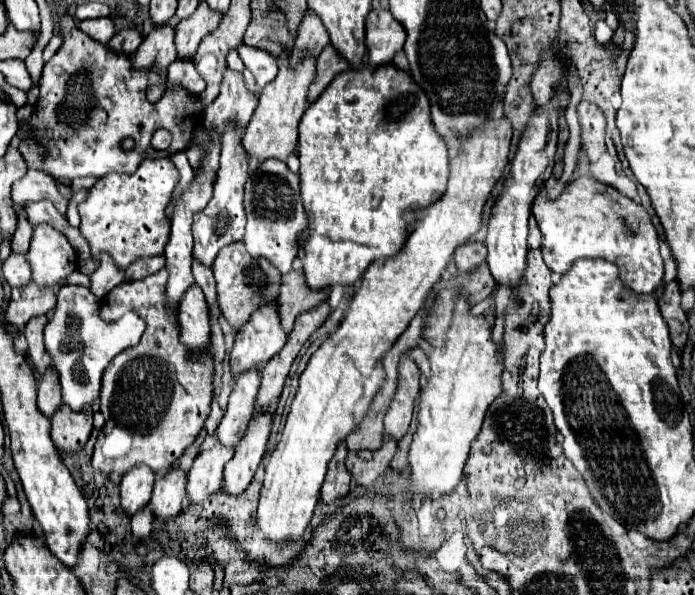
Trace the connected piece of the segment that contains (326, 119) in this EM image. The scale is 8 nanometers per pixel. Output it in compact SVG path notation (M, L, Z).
M386 64L380 68L362 66L360 70L346 70L346 72L338 74L334 78L334 82L330 82L330 86L318 96L318 100L312 102L312 106L304 112L304 116L300 120L298 156L300 156L300 194L302 194L302 202L304 202L308 220L310 220L310 228L308 228L306 238L300 242L298 256L302 260L306 282L308 282L310 290L316 290L316 292L322 288L334 286L334 284L342 284L342 286L356 284L374 260L398 254L408 236L408 220L406 220L408 208L428 208L428 206L432 206L432 202L442 198L442 194L446 190L446 182L448 182L448 172L450 172L448 150L446 150L446 144L442 142L442 138L438 138L438 134L434 132L434 126L430 122L430 102L428 102L426 94L412 80L412 76L408 72L398 70L392 64Z

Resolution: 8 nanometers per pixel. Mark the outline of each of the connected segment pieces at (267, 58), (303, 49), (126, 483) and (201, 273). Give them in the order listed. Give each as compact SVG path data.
M240 46L238 50L244 66L254 74L256 82L258 84L268 84L270 80L276 78L278 74L278 64L274 60L274 56L266 54L264 50L258 50L258 48L250 48L250 46Z
M308 10L298 28L298 38L290 54L290 64L296 66L296 62L302 62L304 58L316 58L328 44L330 44L330 38L326 34L326 28L318 20L318 16L314 16Z
M136 466L122 478L120 494L126 516L134 516L138 510L148 506L152 498L152 486L154 486L154 472L146 466Z
M194 262L194 280L202 288L206 302L212 308L216 304L216 282L214 282L214 276L212 276L212 268L206 268L206 266Z

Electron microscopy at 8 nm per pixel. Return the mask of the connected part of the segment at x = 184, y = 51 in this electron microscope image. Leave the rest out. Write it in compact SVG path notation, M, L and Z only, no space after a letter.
M200 2L200 6L196 8L196 12L190 18L180 20L180 24L176 26L176 38L174 38L178 58L182 58L182 60L194 58L202 38L206 34L210 34L214 28L218 28L220 18L222 18L220 14L208 10L206 2Z

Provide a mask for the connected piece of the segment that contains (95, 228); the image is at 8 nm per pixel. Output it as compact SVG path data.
M144 158L132 176L108 174L104 178L100 178L90 188L86 200L78 204L78 212L82 218L80 232L90 244L90 258L100 262L102 254L108 254L118 268L126 270L140 256L162 254L164 246L168 242L168 236L170 236L170 222L164 216L164 208L170 202L170 196L178 184L178 178L180 178L178 170L170 158Z

